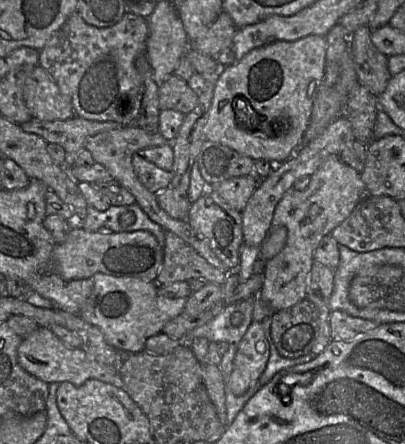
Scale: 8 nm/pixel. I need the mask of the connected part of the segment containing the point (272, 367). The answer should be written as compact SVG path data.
M272 315L267 316L261 321L261 325L264 331L264 335L267 341L267 346L269 349L269 359L266 365L266 368L262 375L259 377L257 384L255 387L257 391L262 388L265 384L267 384L278 372L281 370L287 369L294 365L299 365L302 363L306 363L314 359L318 354L309 354L308 356L301 356L298 358L285 358L279 355L270 334L271 327L271 317Z

